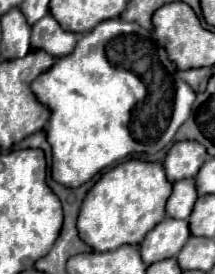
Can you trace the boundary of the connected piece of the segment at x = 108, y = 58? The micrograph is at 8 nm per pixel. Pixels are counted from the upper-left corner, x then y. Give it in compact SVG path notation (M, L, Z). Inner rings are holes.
M120 18L104 20L104 22L100 22L92 32L82 34L82 36L78 38L78 44L76 44L76 48L74 48L72 54L68 54L68 56L64 56L64 58L58 58L58 62L54 62L54 66L52 66L48 72L40 74L40 76L32 82L32 92L36 94L38 102L44 104L44 106L48 106L48 110L50 110L50 120L48 120L48 124L46 124L46 140L48 140L48 144L52 146L52 178L54 178L56 182L60 182L62 186L66 186L66 188L78 188L78 186L86 184L86 182L92 180L100 170L112 166L114 162L120 162L120 160L128 158L130 154L156 154L156 152L160 152L164 146L168 146L168 144L172 142L172 138L174 138L174 134L178 132L178 128L190 118L192 102L194 102L194 98L196 98L194 90L192 90L184 80L180 80L180 78L176 76L176 64L174 64L172 60L168 60L166 50L154 40L152 32L146 30L146 28L142 28L142 26L136 24L136 22L124 22L124 20L120 20Z

